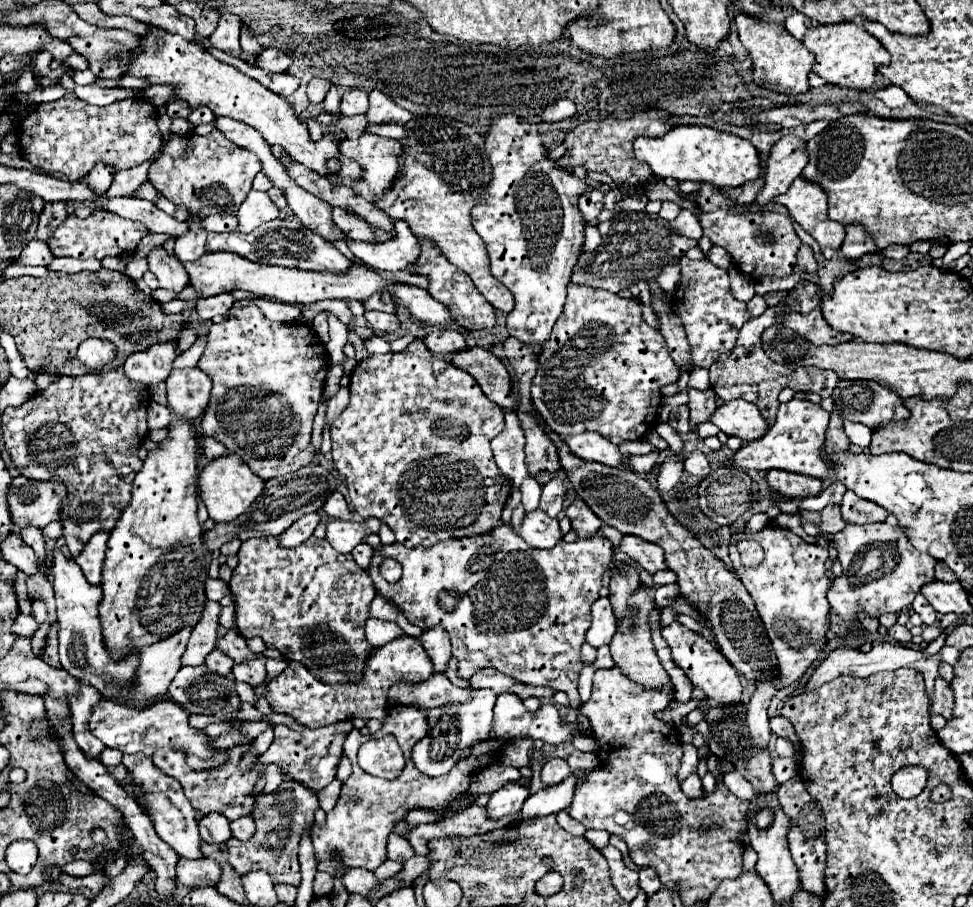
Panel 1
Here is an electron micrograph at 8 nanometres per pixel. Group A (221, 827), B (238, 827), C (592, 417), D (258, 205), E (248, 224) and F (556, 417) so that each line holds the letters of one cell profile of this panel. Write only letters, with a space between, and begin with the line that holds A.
A
B
C F
D E

